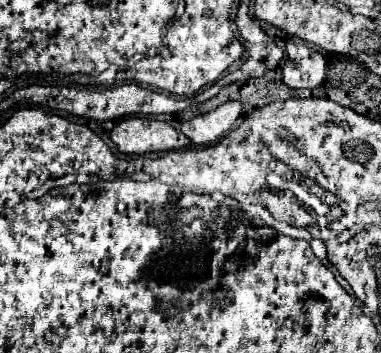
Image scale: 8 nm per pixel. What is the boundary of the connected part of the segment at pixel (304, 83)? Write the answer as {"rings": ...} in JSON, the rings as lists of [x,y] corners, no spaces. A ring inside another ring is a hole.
{"rings":[[[288,42],[286,54],[288,54],[288,60],[282,66],[282,76],[286,86],[312,90],[324,82],[326,58],[322,52],[312,50],[306,44]]]}

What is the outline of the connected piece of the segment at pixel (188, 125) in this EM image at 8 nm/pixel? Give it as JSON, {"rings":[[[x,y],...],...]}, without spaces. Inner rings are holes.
{"rings":[[[226,102],[214,112],[208,112],[184,122],[182,132],[194,144],[210,144],[218,140],[222,134],[226,134],[234,126],[234,122],[240,118],[240,114],[242,114],[240,102]]]}

